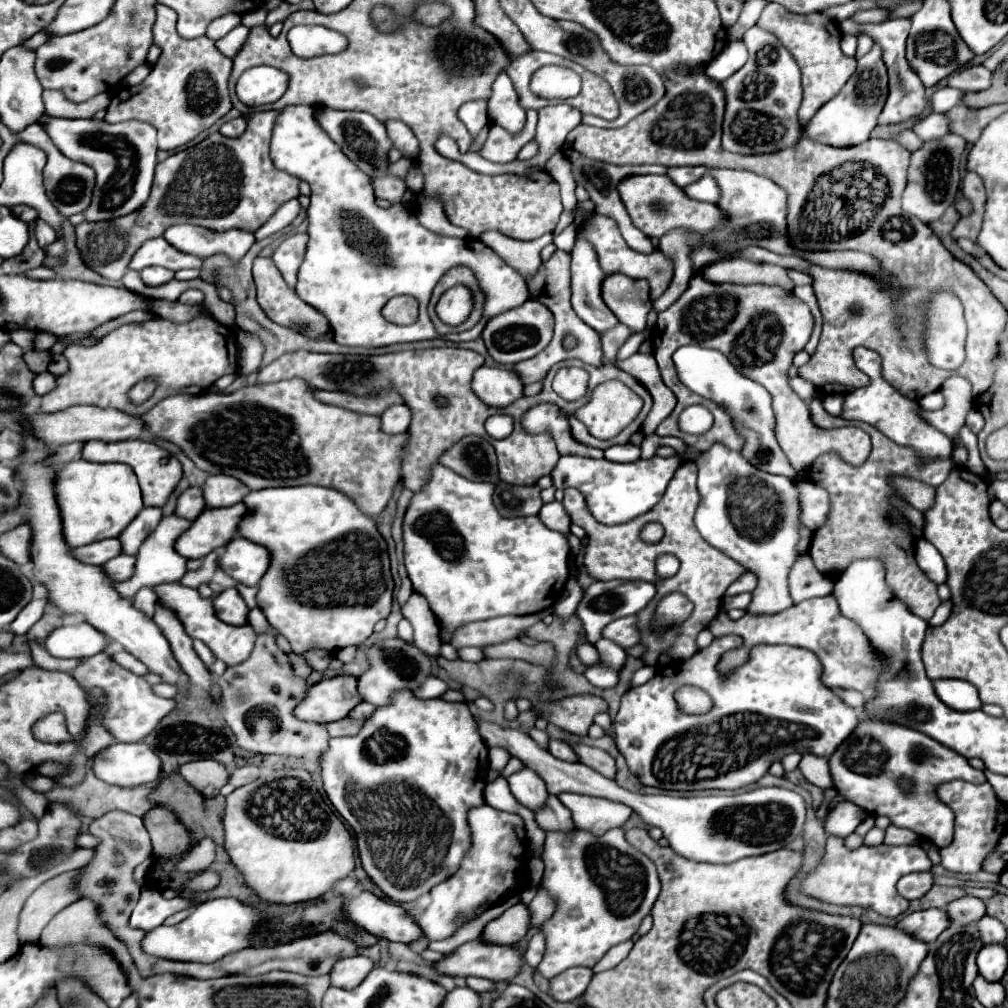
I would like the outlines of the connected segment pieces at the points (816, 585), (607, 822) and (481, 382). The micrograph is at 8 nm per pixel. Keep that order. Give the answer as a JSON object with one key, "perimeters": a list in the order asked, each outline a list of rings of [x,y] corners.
{"perimeters":[[[[800,555],[800,561],[796,561],[796,565],[792,567],[788,581],[790,581],[790,595],[794,603],[820,597],[820,595],[828,595],[834,589],[834,581],[822,575],[812,565],[810,555]]],[[[560,793],[560,801],[572,811],[572,821],[578,829],[602,835],[608,829],[622,827],[630,815],[632,809],[624,803],[616,803],[610,799],[600,797],[588,797],[578,793]]],[[[480,367],[472,379],[474,393],[492,407],[504,407],[522,397],[522,381],[514,369]]]]}

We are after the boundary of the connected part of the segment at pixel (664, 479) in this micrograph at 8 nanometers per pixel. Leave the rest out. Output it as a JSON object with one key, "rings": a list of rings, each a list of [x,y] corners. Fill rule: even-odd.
{"rings":[[[564,455],[560,457],[558,465],[552,471],[554,487],[566,489],[576,487],[584,493],[588,509],[600,523],[626,523],[638,515],[650,511],[664,495],[672,475],[682,465],[682,457],[652,457],[640,459],[634,463],[612,463],[606,459],[590,459],[590,457],[576,457]]]}

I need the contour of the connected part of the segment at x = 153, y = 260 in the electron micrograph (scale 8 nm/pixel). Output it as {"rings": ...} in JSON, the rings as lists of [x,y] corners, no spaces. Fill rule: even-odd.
{"rings":[[[156,237],[152,241],[146,241],[136,251],[136,255],[132,257],[128,267],[136,269],[136,271],[142,271],[144,267],[150,267],[150,265],[166,267],[166,269],[172,269],[172,271],[178,271],[178,269],[202,269],[204,259],[188,255],[188,253],[180,253],[164,237]]]}

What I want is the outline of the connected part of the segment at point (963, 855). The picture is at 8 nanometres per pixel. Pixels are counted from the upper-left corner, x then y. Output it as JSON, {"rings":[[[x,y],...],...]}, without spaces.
{"rings":[[[950,781],[950,783],[938,785],[936,795],[956,815],[954,841],[948,847],[940,849],[944,869],[948,869],[952,873],[976,873],[976,871],[980,871],[984,857],[996,847],[996,841],[1002,833],[1002,829],[996,827],[996,815],[1004,809],[1004,805],[994,795],[994,789],[990,783],[974,785],[974,783],[966,783],[966,781]]]}

